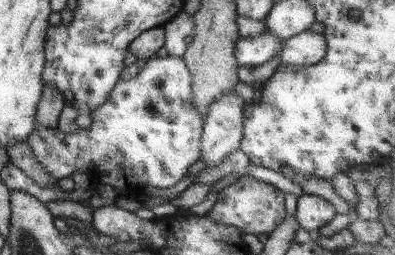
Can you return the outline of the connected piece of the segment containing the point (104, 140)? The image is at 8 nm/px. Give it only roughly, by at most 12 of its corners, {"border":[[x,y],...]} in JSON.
{"border":[[180,57],[118,79],[76,132],[27,143],[56,179],[174,187],[204,117]]}

